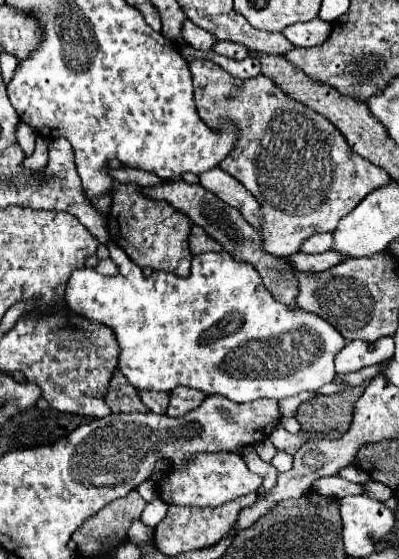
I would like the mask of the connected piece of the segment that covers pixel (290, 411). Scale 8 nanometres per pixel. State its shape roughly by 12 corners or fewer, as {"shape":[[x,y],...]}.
{"shape":[[304,391],[291,398],[279,400],[281,420],[293,418],[299,404],[317,396]]}

